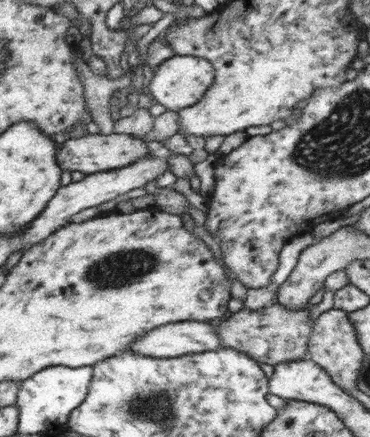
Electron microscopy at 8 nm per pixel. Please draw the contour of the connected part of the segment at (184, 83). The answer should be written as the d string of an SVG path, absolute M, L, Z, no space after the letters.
M173 55L170 59L156 65L148 85L153 99L163 105L166 110L179 111L196 104L201 95L207 92L215 79L215 68L204 58Z

